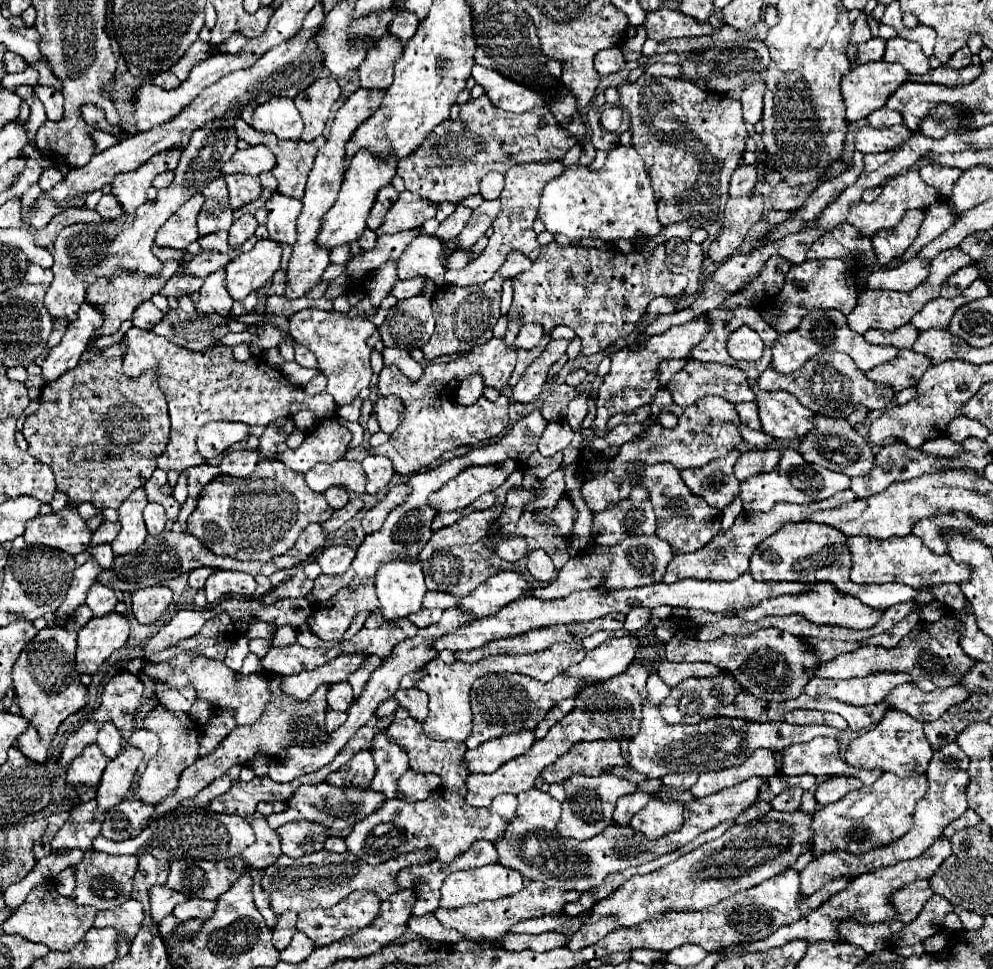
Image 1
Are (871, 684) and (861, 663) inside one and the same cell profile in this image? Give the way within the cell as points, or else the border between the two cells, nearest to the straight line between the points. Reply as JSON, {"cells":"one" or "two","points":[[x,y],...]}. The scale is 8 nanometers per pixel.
{"cells":"two","points":[[813,676],[846,680],[881,672],[905,673],[912,676],[913,682]]}

